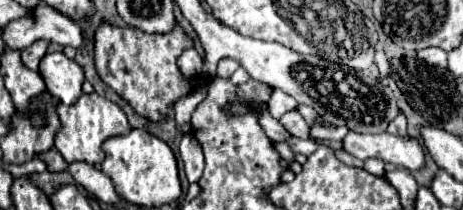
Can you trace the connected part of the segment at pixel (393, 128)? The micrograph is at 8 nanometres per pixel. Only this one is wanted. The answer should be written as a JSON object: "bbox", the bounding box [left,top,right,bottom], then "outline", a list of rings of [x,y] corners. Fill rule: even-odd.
{"bbox":[387,113,407,137],"outline":[[[399,113],[397,119],[393,123],[389,123],[387,131],[393,133],[393,135],[399,135],[399,137],[405,137],[407,135],[407,119],[405,119],[405,115]]]}

